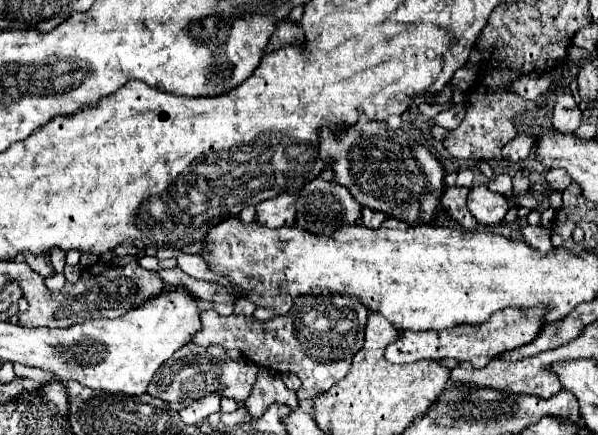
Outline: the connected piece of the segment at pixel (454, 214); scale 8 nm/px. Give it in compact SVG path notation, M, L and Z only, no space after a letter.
M449 187L449 189L445 189L445 195L441 199L441 207L459 225L463 225L467 229L475 229L479 223L467 209L467 195L469 195L467 187Z

